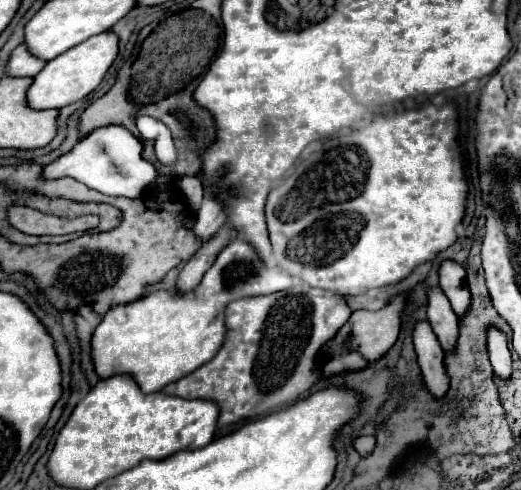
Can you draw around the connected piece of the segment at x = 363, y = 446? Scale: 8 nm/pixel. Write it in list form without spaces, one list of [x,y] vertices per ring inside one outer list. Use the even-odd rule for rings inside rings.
[[[368,435],[368,437],[356,437],[356,439],[352,441],[352,447],[354,447],[362,457],[368,457],[368,455],[372,453],[372,449],[374,449],[374,437],[372,437],[372,435]]]

